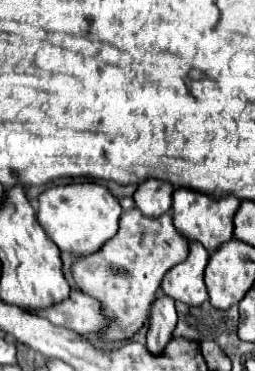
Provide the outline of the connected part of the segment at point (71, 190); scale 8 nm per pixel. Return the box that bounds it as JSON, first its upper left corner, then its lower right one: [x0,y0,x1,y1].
[37,182,123,258]

